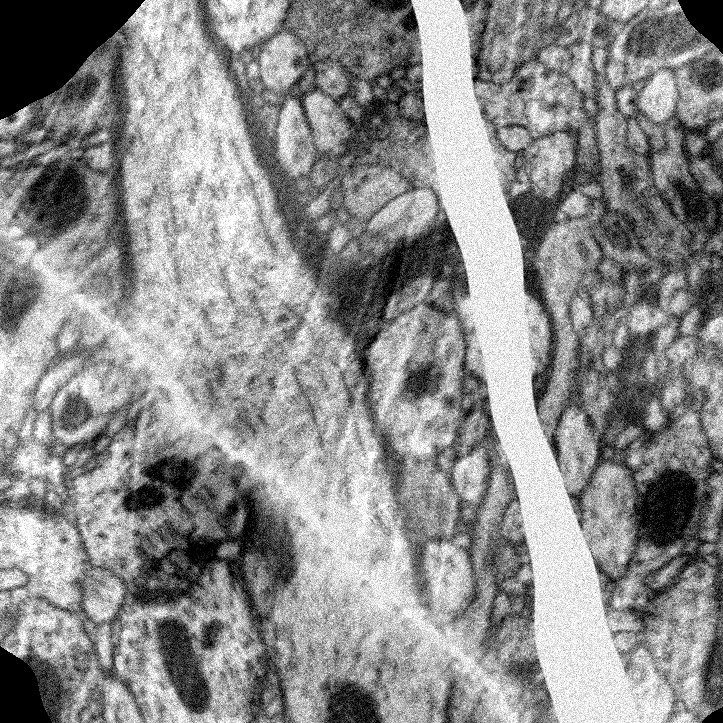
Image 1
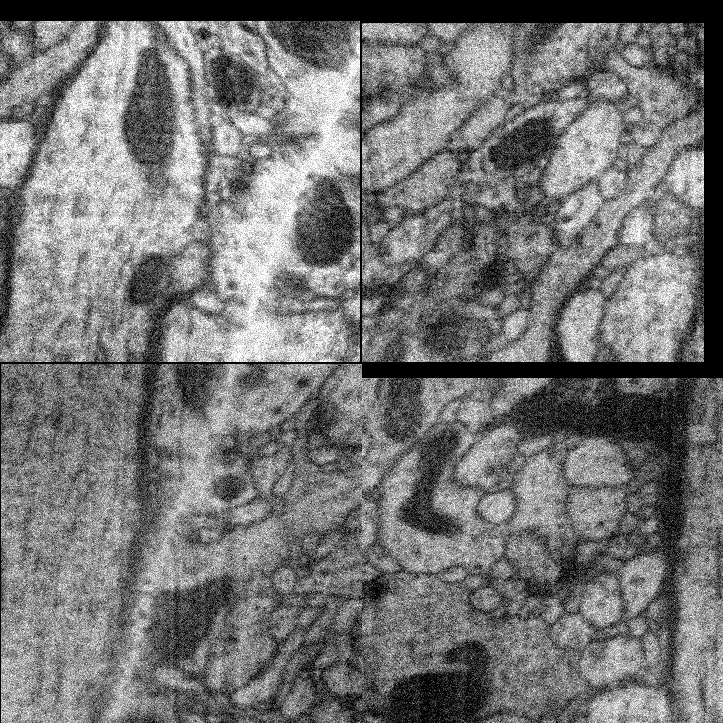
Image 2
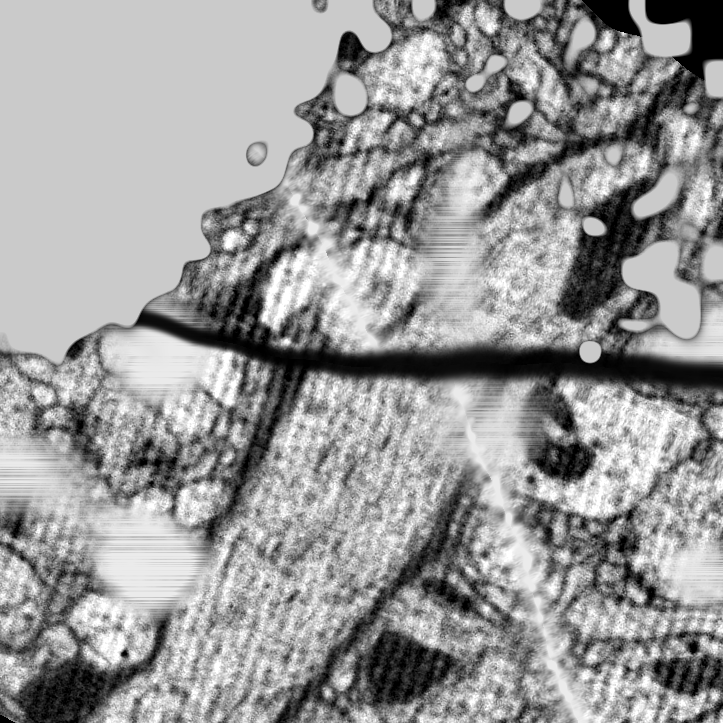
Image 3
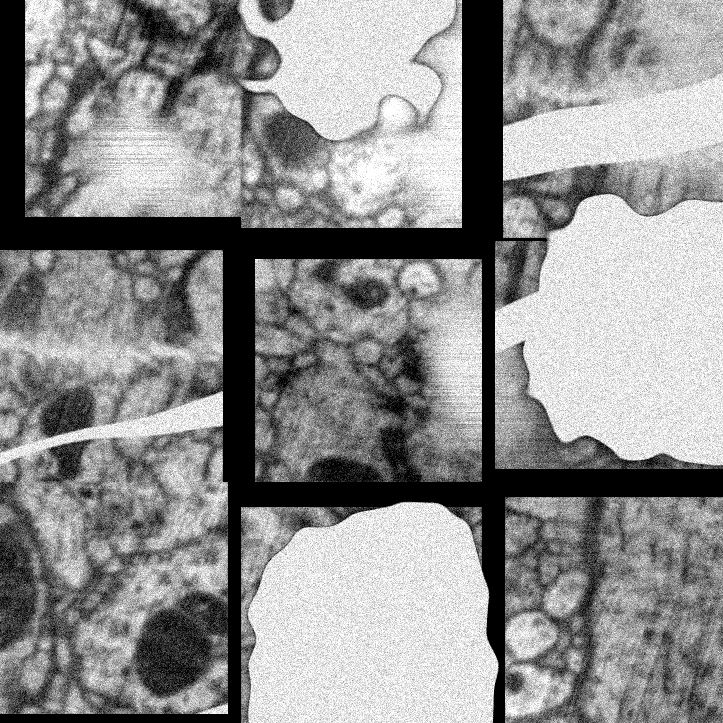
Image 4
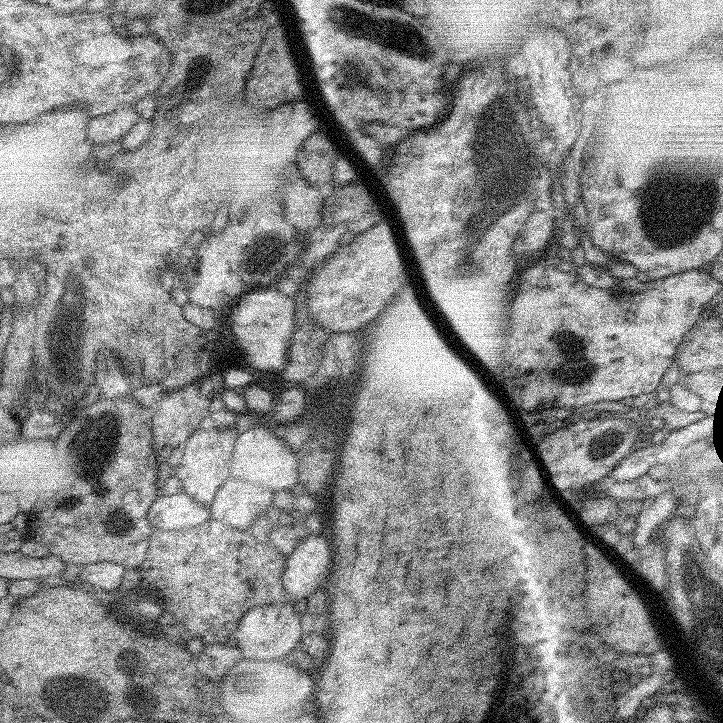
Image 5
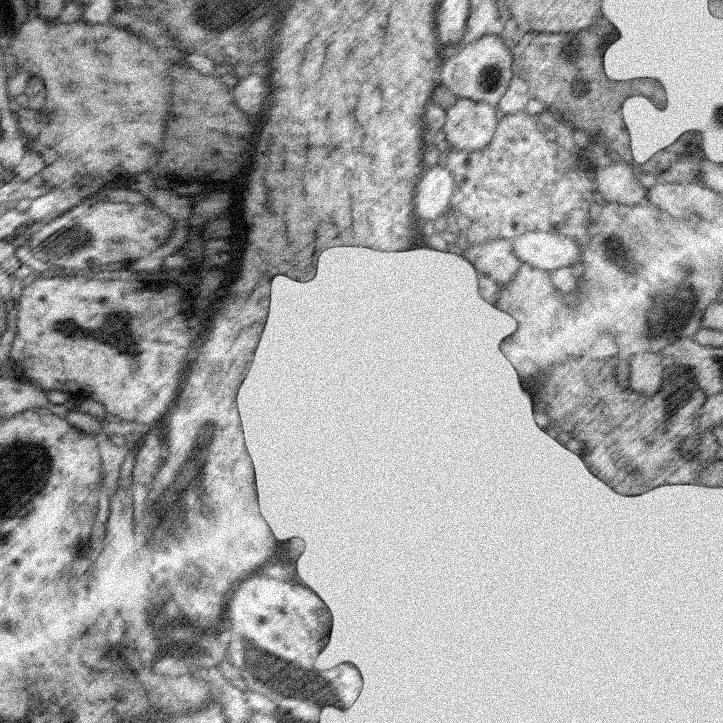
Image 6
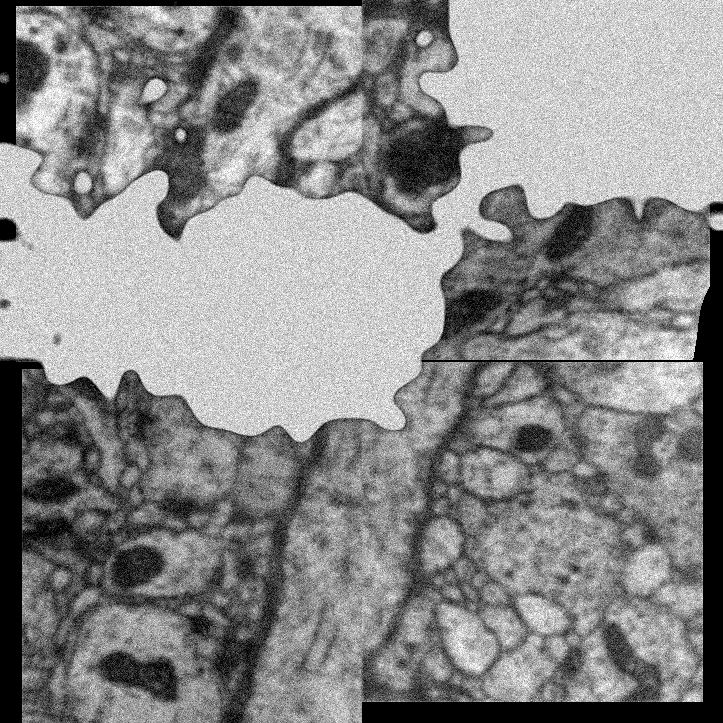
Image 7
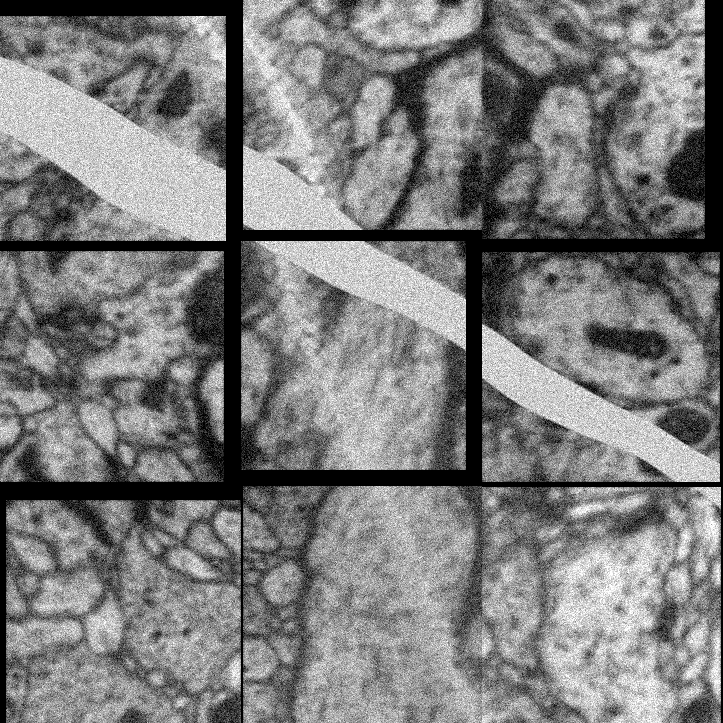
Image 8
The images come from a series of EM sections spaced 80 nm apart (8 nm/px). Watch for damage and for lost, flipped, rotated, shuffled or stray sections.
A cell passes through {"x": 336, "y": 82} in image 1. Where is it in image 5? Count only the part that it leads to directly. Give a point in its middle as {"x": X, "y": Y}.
{"x": 213, "y": 663}

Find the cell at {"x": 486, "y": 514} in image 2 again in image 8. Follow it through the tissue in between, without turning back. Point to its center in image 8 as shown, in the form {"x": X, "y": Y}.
{"x": 186, "y": 561}

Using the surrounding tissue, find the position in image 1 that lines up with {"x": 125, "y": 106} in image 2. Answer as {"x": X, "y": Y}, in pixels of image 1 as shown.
{"x": 382, "y": 709}

